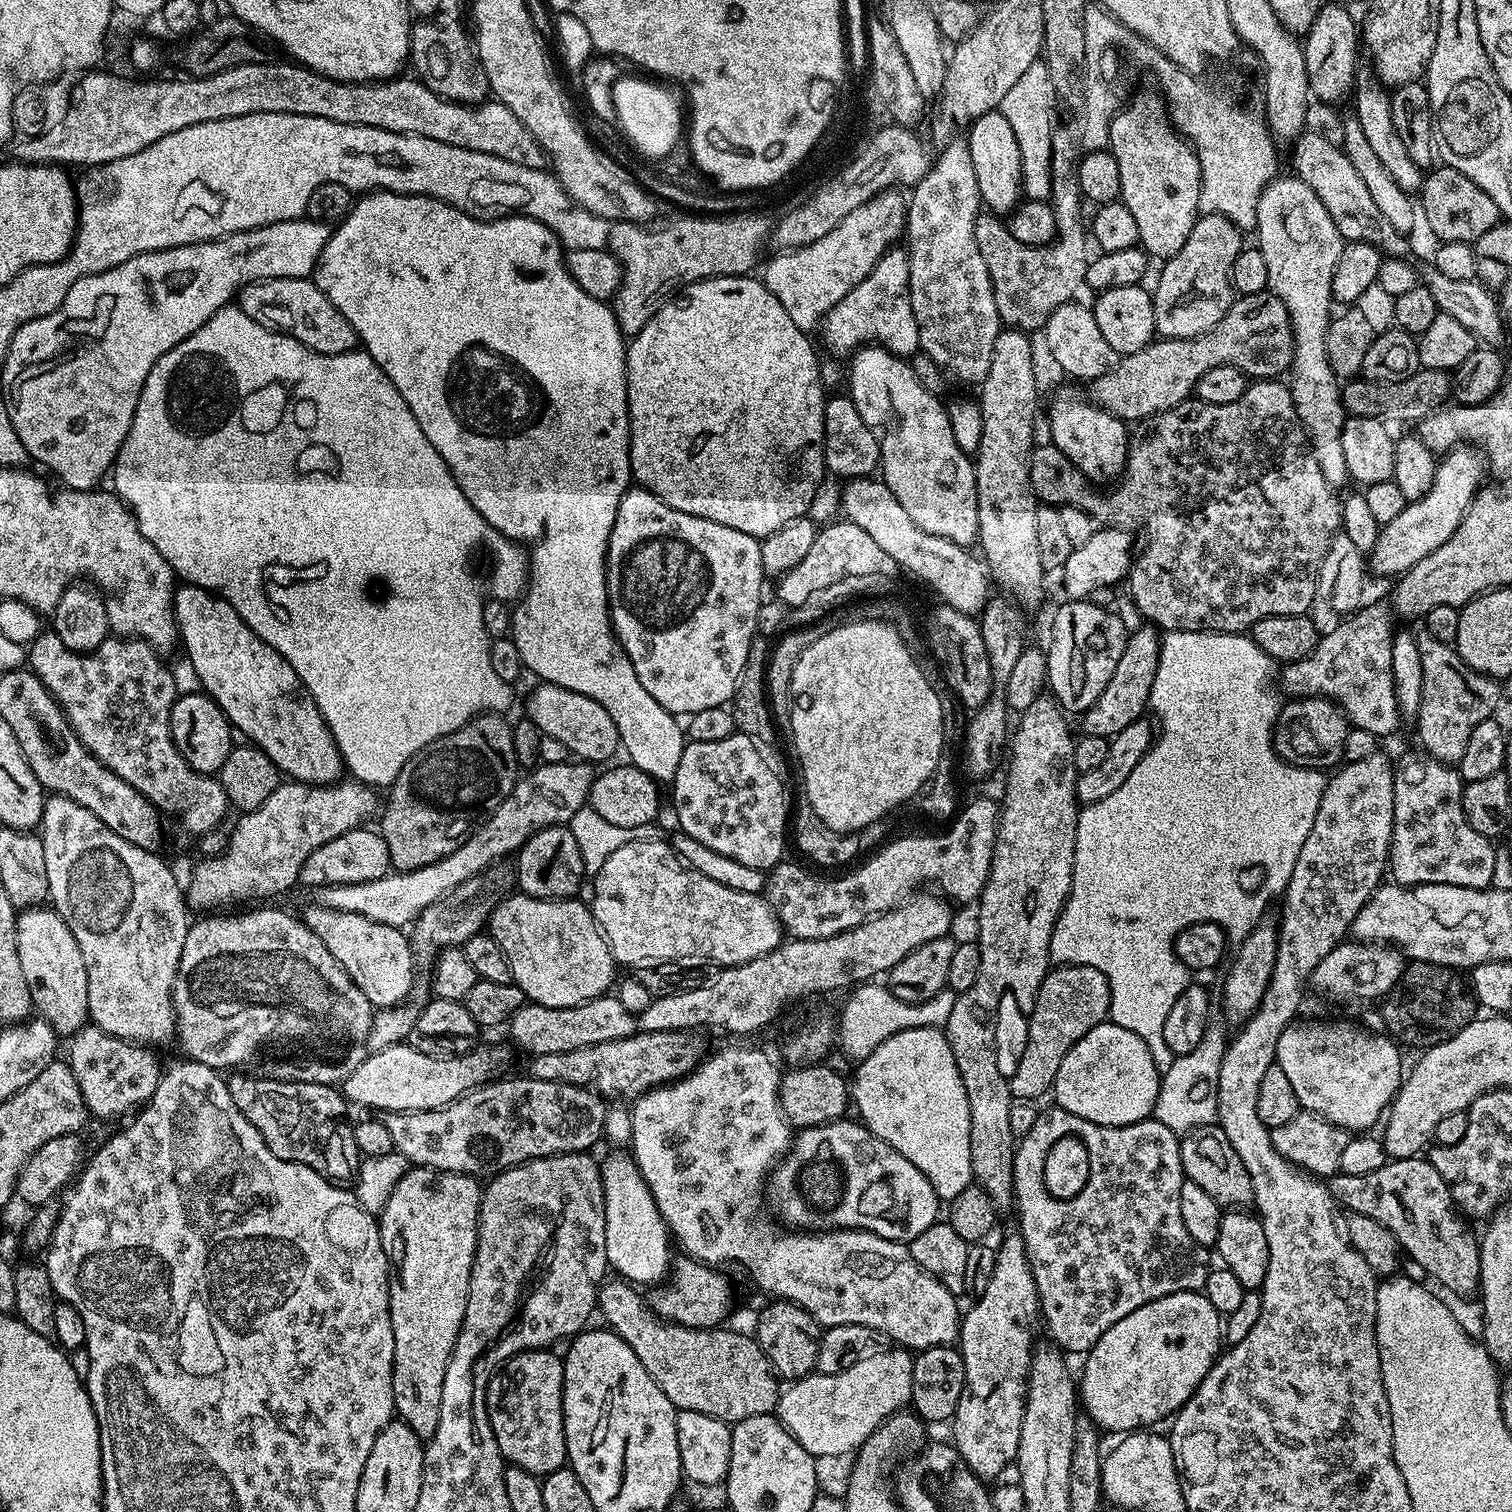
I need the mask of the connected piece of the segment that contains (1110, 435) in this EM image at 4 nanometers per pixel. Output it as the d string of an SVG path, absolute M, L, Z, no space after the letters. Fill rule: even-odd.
M1060 388L1056 392L1056 397L1052 400L1052 409L1048 412L1048 432L1051 443L1055 444L1058 450L1062 450L1062 454L1066 454L1066 458L1070 458L1070 462L1074 462L1074 466L1078 466L1078 470L1082 470L1082 474L1093 482L1099 480L1108 480L1112 482L1119 477L1124 471L1124 463L1128 461L1128 441L1130 432L1125 421L1116 416L1112 416L1100 405L1091 399L1080 400L1080 396L1072 388Z

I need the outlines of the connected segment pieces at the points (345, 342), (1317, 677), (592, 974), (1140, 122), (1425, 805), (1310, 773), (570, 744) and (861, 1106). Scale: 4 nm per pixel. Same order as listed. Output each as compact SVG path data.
M274 278L247 284L238 293L238 306L248 316L274 332L283 332L294 337L308 348L322 354L346 354L358 348L358 334L350 322L322 294L322 290L311 279Z
M1365 603L1360 611L1341 619L1337 628L1321 635L1312 655L1298 660L1298 690L1290 686L1288 675L1281 671L1278 684L1289 697L1322 696L1340 705L1355 727L1370 730L1377 738L1388 736L1402 723L1394 674L1390 666L1394 625L1380 604Z
M512 894L500 901L490 917L490 934L502 946L510 962L510 970L515 984L533 1004L551 1008L569 1008L595 996L605 995L612 984L612 975L618 965L612 959L608 943L604 941L596 926L587 903L579 904L579 899L542 900L539 896Z
M1159 91L1140 92L1127 104L1108 126L1108 148L1118 162L1119 199L1134 216L1144 251L1152 258L1167 258L1182 248L1201 211L1200 163L1195 147L1168 119Z
M1427 754L1419 755L1410 757L1401 768L1399 765L1398 771L1394 775L1394 818L1396 819L1396 823L1392 829L1392 846L1388 850L1391 879L1395 883L1405 885L1450 883L1452 886L1472 888L1489 887L1492 883L1495 856L1498 848L1489 837L1478 834L1478 830L1474 830L1474 826L1470 826L1470 822L1466 818L1464 807L1462 806L1462 794L1464 793L1465 781L1461 780L1459 771L1453 765L1443 764L1441 760L1436 760L1433 756Z
M1165 631L1160 641L1160 661L1147 705L1151 711L1160 715L1158 735L1147 754L1138 762L1138 766L1134 766L1130 778L1126 778L1126 782L1122 782L1122 786L1118 786L1114 794L1093 804L1083 805L1082 811L1076 817L1076 867L1072 888L1068 891L1068 901L1052 931L1051 959L1060 966L1090 965L1108 976L1108 1014L1111 1023L1138 1034L1138 1038L1146 1042L1150 1054L1158 1062L1173 1059L1170 1046L1166 1046L1166 1038L1162 1038L1162 1026L1166 1026L1166 1014L1170 1014L1170 1006L1178 1002L1178 994L1182 994L1182 990L1186 990L1190 983L1190 970L1176 953L1176 935L1194 922L1209 920L1221 924L1229 941L1239 942L1246 939L1257 924L1265 919L1264 911L1267 910L1268 903L1275 896L1277 899L1287 888L1296 859L1302 850L1302 842L1306 842L1306 834L1310 834L1310 826L1314 826L1314 818L1322 802L1325 773L1319 768L1300 768L1297 764L1286 763L1276 754L1272 745L1272 727L1276 724L1282 707L1281 693L1274 683L1272 668L1274 661L1253 642L1251 635L1235 632Z
M540 682L537 685L528 696L526 716L545 737L553 736L562 747L569 748L576 755L573 757L584 762L608 760L616 751L621 751L620 735L618 726L614 726L614 718L610 718L610 714L606 714L606 710L602 710L602 706L594 702L594 698L566 690L557 684Z
M940 1028L902 1030L898 1034L886 1038L882 1042L882 1046L873 1050L868 1060L859 1061L857 1068L860 1069L856 1072L856 1081L854 1079L851 1081L850 1096L854 1101L854 1108L860 1111L859 1119L863 1124L875 1136L882 1138L890 1146L894 1146L894 1150L898 1150L898 1154L910 1158L910 1162L914 1162L914 1166L918 1166L918 1170L922 1170L922 1174L926 1174L930 1186L934 1186L936 1195L940 1197L941 1201L951 1202L955 1196L962 1194L962 1190L969 1188L973 1183L972 1167L970 1166L970 1102L966 1102L966 1086L962 1086L962 1078L958 1074L958 1066L954 1062L954 1050L950 1050L950 1042L943 1031Z

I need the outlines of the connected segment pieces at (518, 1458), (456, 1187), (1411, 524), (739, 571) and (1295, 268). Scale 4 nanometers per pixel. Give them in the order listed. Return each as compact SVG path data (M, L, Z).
M552 1350L536 1351L540 1352L517 1351L499 1365L500 1373L498 1368L488 1382L486 1406L505 1461L543 1478L565 1467L568 1458L564 1437L564 1362Z
M412 1166L398 1186L394 1186L386 1206L378 1214L382 1246L391 1268L388 1293L390 1326L394 1330L392 1385L395 1415L410 1426L422 1442L431 1440L434 1430L438 1430L438 1414L442 1414L442 1382L446 1378L446 1366L466 1314L472 1263L476 1257L481 1195L482 1184L475 1176Z
M1461 442L1455 448L1450 448L1443 453L1442 459L1436 465L1434 486L1430 486L1430 490L1426 490L1426 494L1422 498L1409 502L1406 510L1402 510L1402 514L1398 514L1398 518L1394 518L1394 522L1381 527L1376 545L1373 546L1370 553L1371 571L1373 568L1380 576L1393 575L1392 577L1395 577L1397 574L1407 572L1422 558L1426 558L1426 554L1430 554L1430 550L1436 550L1438 546L1442 546L1442 542L1446 542L1446 538L1450 538L1450 534L1454 534L1454 530L1462 522L1466 510L1472 505L1472 497L1483 485L1480 483L1483 482L1484 475L1489 475L1489 472L1490 465L1484 453L1467 442Z
M632 486L620 499L604 569L612 630L650 698L673 714L693 714L727 705L757 635L755 618L762 603L760 591L766 583L760 540L742 534L742 530L718 526L718 522L682 514L682 510L666 506L653 492Z
M1280 174L1265 184L1256 206L1254 235L1260 239L1258 247L1262 258L1266 258L1268 288L1284 303L1292 323L1290 387L1296 413L1304 423L1304 430L1308 433L1308 443L1312 446L1312 453L1318 466L1322 466L1322 474L1328 484L1341 486L1340 484L1349 483L1350 480L1346 470L1346 457L1342 454L1341 438L1346 413L1344 403L1340 401L1341 385L1338 383L1336 372L1326 358L1326 334L1330 323L1330 313L1333 311L1331 308L1334 307L1332 298L1334 266L1342 254L1346 241L1340 236L1338 226L1334 224L1334 218L1322 204L1322 199L1318 198L1318 194L1295 174L1289 174L1289 176Z

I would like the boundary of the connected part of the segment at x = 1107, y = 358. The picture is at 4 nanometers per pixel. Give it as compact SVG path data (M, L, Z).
M1069 302L1055 308L1044 323L1042 335L1052 360L1068 376L1076 380L1093 382L1115 367L1118 353L1102 338L1102 330L1098 330L1098 322L1094 318L1091 307L1086 303Z

